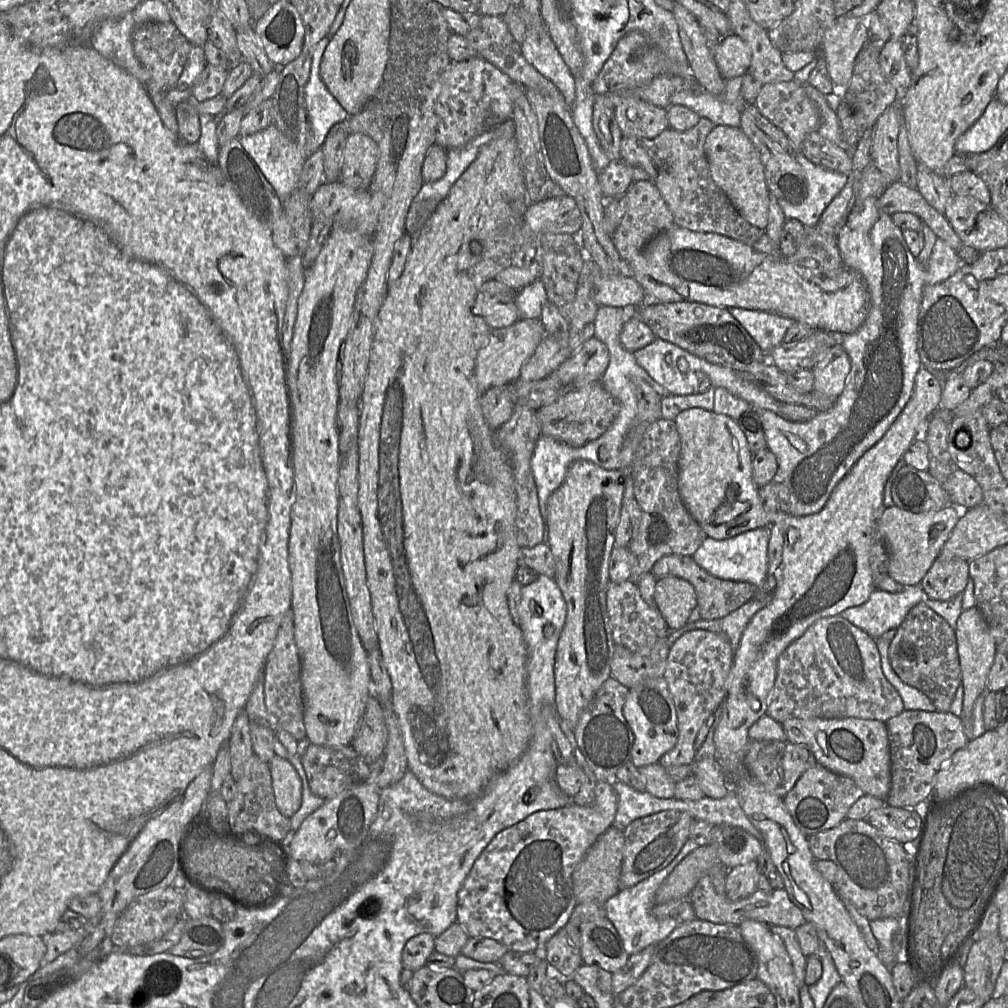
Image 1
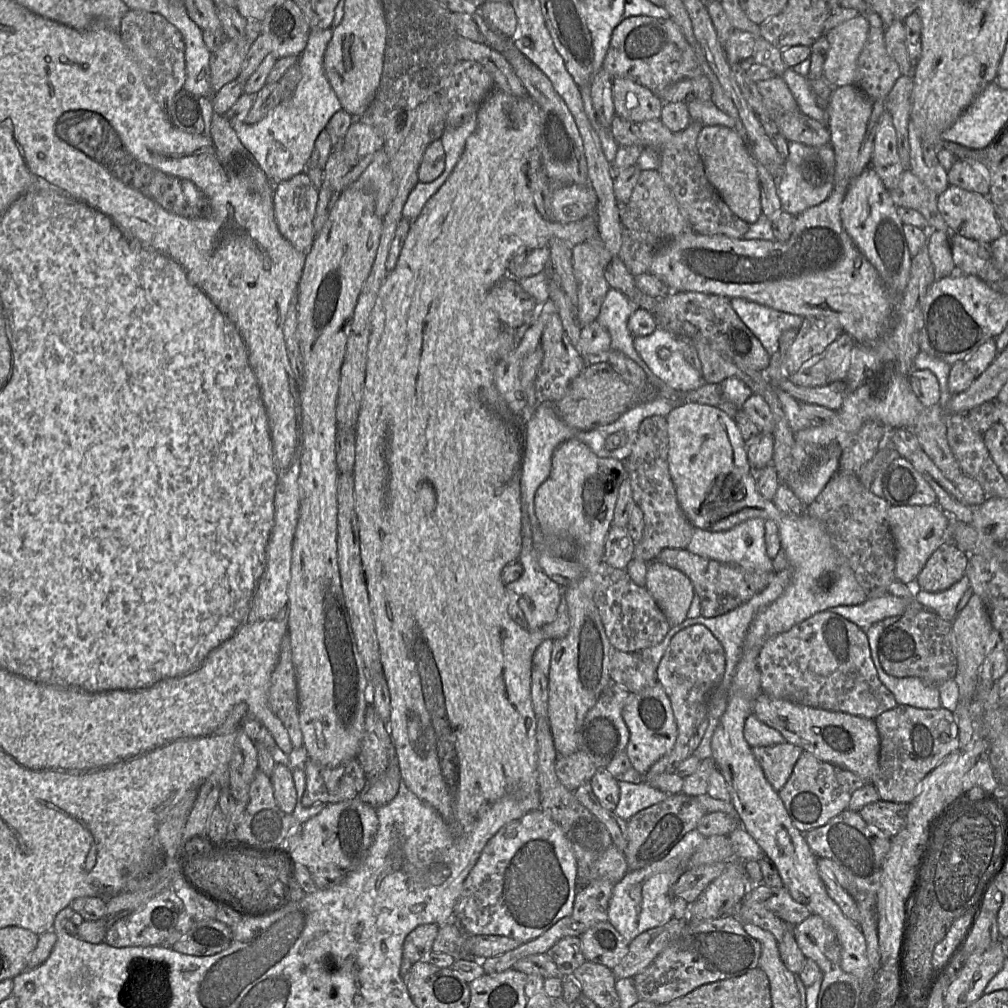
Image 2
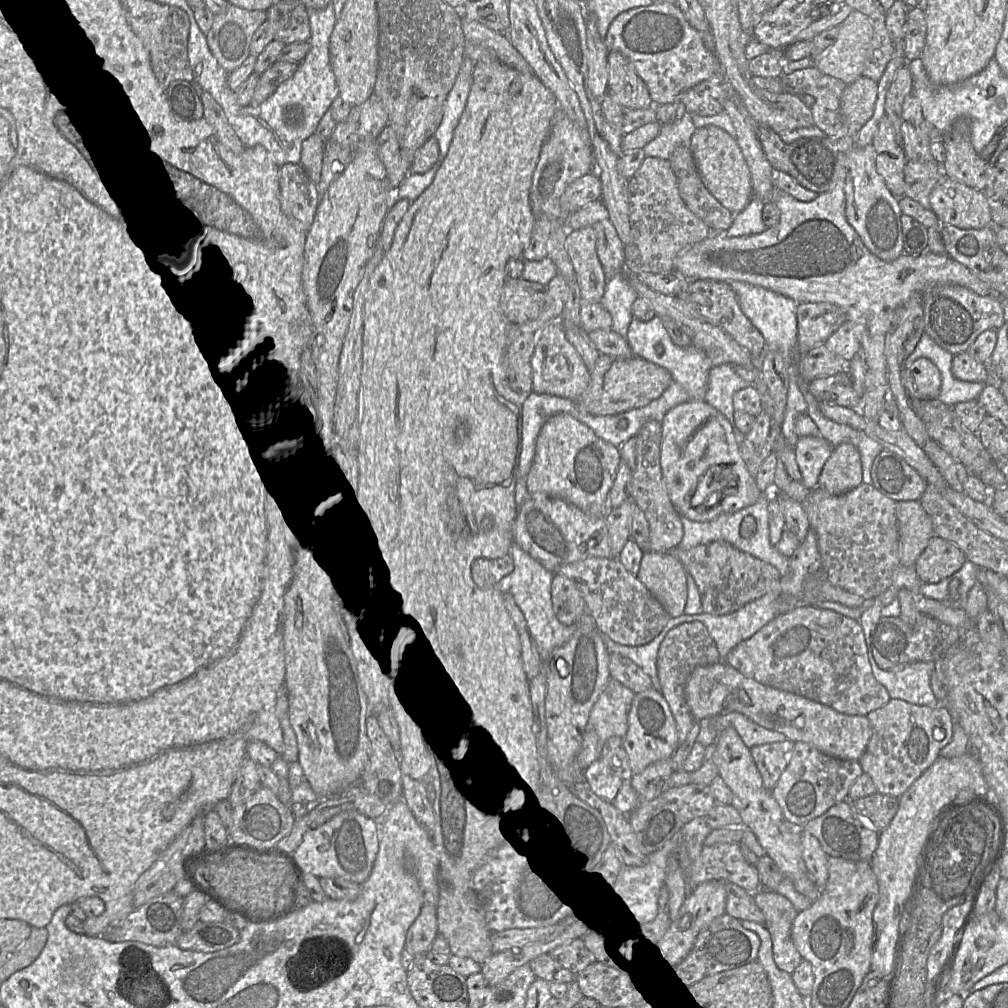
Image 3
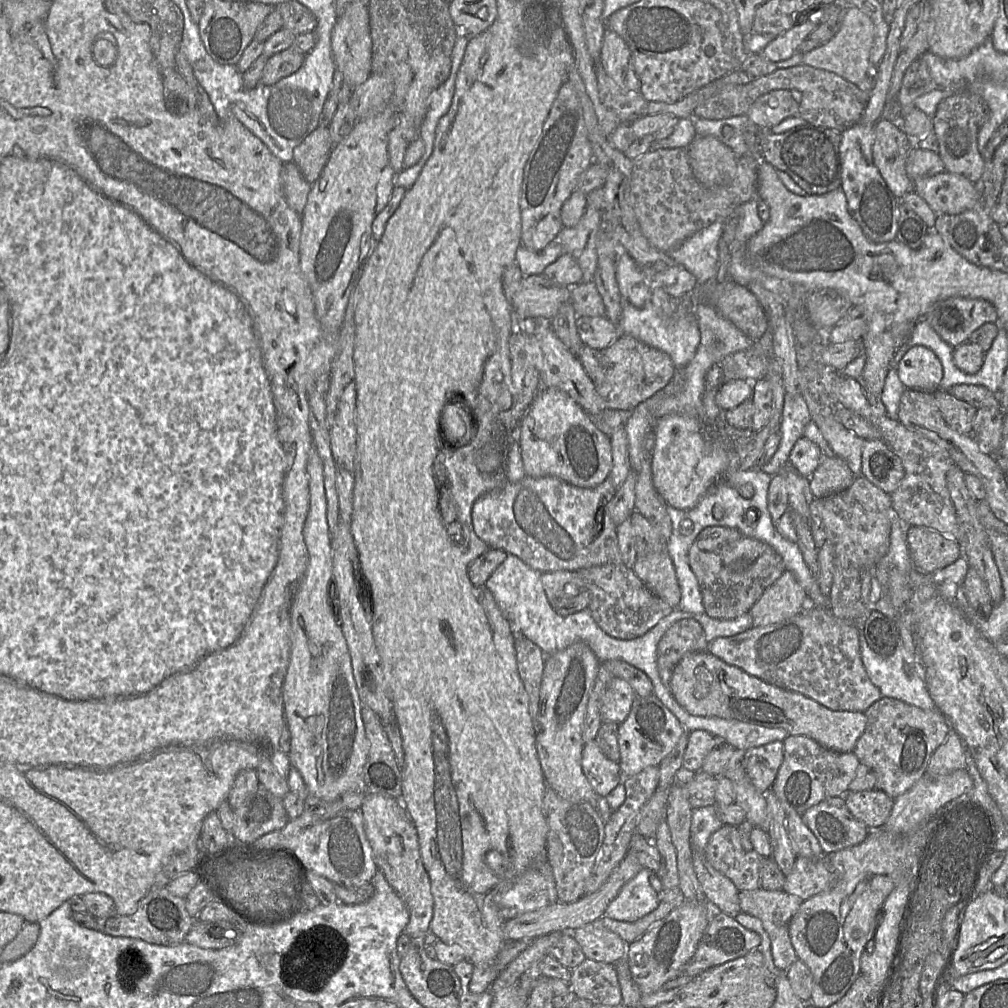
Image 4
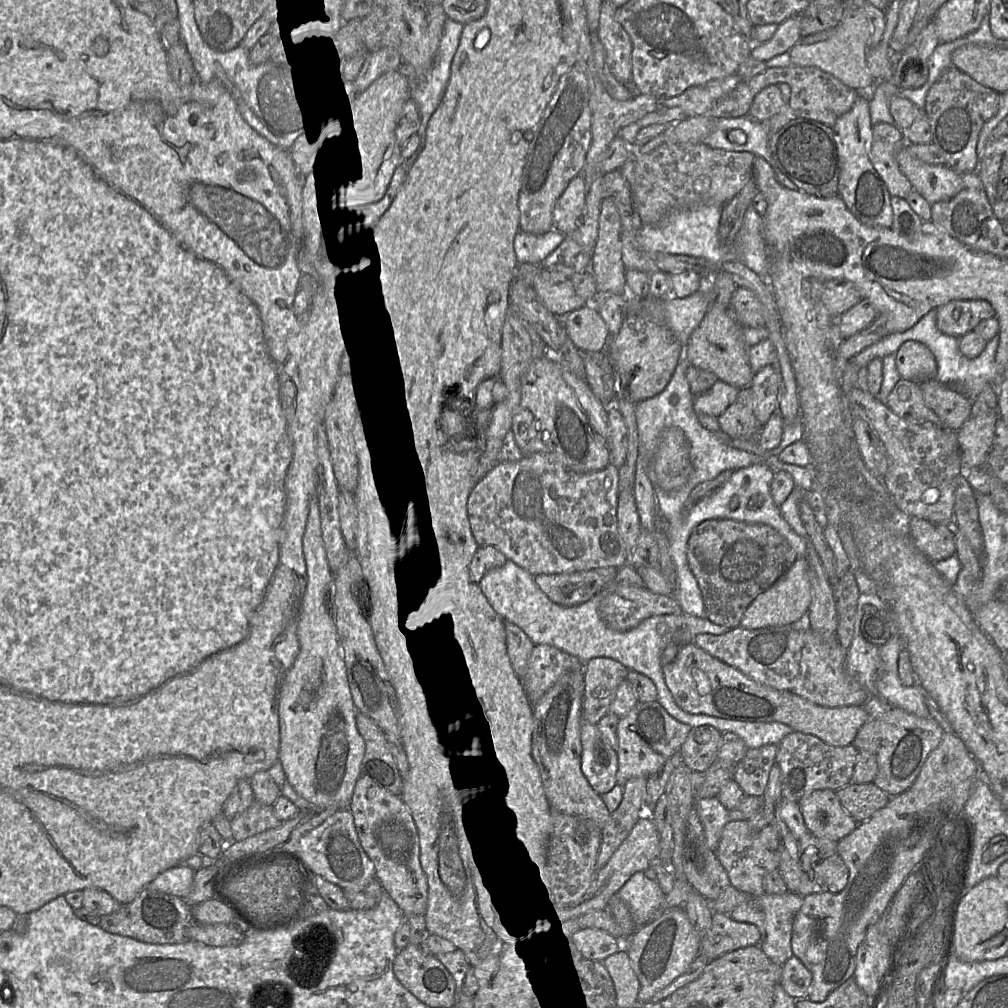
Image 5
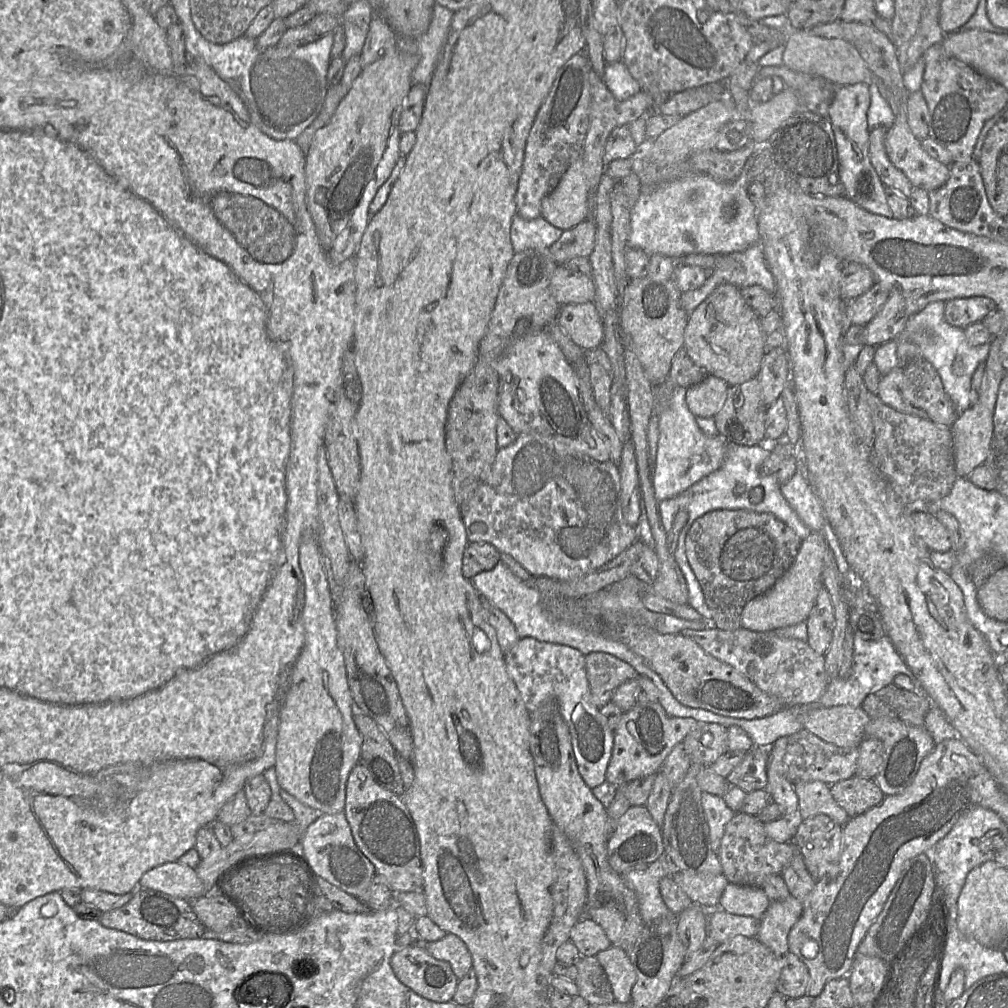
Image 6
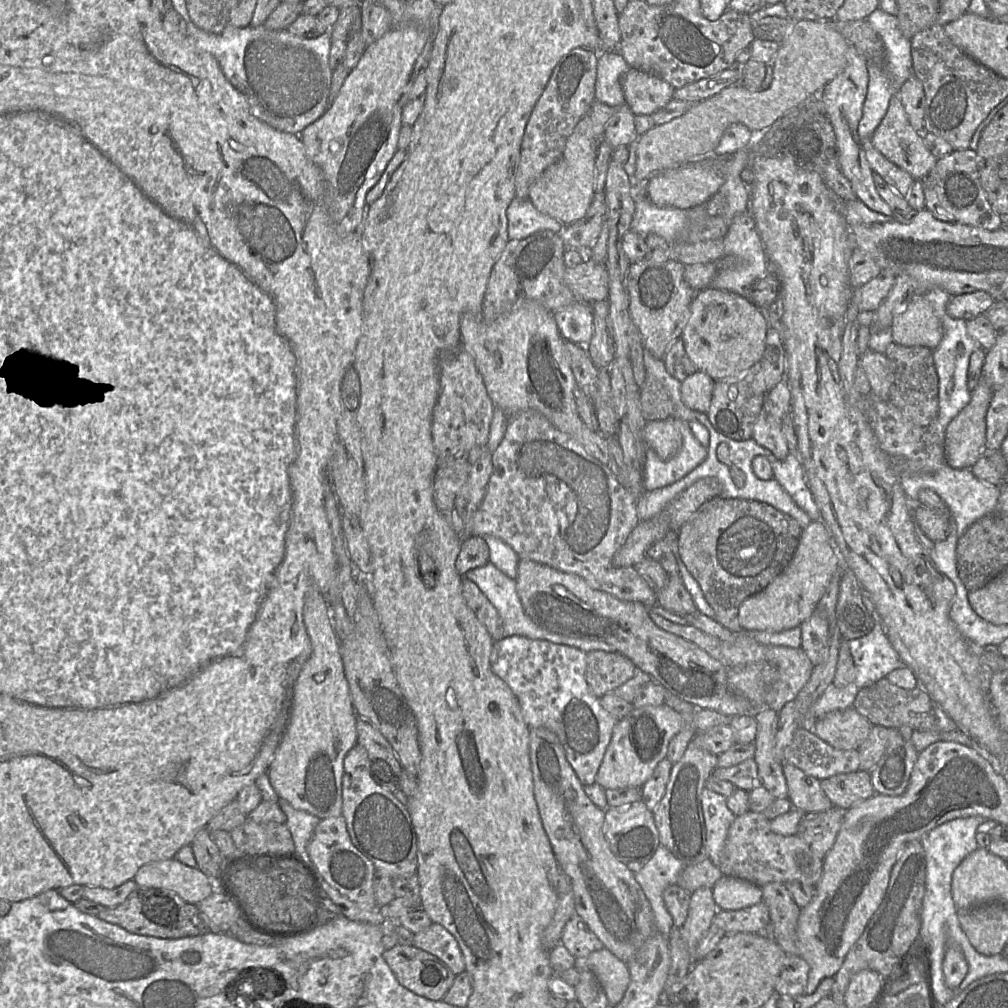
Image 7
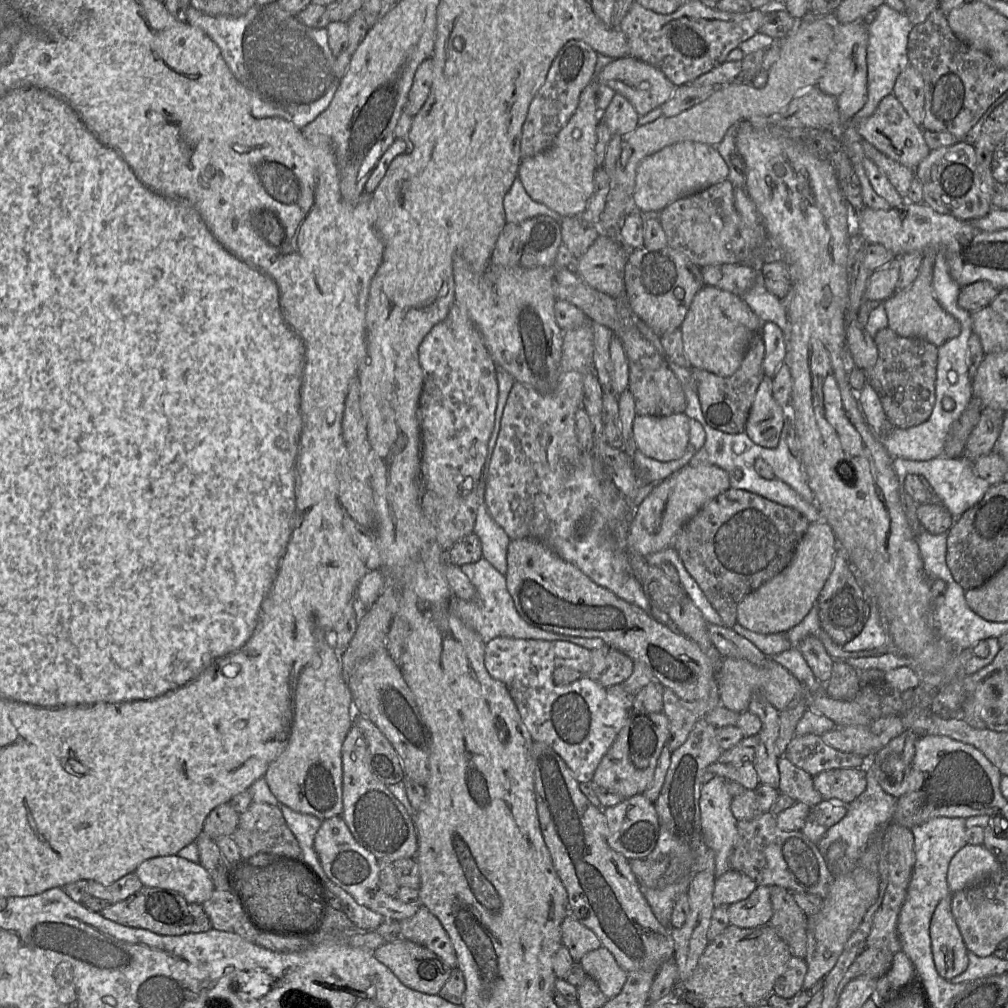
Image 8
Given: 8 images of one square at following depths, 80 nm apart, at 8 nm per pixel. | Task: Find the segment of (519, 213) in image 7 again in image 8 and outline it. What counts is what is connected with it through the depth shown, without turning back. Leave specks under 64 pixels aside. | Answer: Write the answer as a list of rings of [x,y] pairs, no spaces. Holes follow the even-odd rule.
[[[518,176],[504,196],[503,209],[507,223],[520,223],[534,216],[547,215],[560,224],[562,218],[555,211],[531,199]]]

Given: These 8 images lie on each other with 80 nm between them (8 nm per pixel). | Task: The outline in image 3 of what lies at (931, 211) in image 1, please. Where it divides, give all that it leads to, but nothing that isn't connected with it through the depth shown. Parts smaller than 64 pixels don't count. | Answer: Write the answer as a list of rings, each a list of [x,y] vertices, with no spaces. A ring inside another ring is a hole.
[[[907,160],[904,167],[906,190],[904,196],[918,202],[931,210],[929,196],[936,183],[945,177],[943,165],[934,163],[919,163]]]

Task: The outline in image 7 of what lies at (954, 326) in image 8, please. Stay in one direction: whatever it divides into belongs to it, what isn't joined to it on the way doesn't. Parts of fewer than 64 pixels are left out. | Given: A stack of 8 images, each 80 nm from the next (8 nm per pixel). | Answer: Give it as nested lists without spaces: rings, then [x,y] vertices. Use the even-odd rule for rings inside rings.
[[[919,295],[914,296],[906,310],[894,318],[891,334],[899,345],[923,346],[933,350],[940,344],[944,328],[926,295]]]

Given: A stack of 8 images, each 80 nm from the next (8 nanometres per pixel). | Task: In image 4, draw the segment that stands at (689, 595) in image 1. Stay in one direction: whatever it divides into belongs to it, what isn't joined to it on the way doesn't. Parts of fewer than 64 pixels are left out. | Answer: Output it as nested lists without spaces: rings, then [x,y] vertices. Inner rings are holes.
[[[666,551],[638,558],[632,570],[654,595],[678,608],[681,590],[673,561]]]

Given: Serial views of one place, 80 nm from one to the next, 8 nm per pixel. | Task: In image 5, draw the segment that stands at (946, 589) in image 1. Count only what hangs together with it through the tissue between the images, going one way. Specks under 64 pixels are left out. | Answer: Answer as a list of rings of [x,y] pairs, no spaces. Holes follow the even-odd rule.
[[[911,517],[909,519],[909,533],[915,547],[932,563],[955,555],[955,536],[947,526]]]

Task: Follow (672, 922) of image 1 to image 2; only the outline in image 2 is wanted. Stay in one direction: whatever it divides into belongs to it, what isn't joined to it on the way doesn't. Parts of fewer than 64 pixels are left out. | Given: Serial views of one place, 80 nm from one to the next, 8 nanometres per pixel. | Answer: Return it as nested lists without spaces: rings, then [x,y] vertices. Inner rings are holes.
[[[693,829],[685,834],[662,860],[642,869],[628,871],[614,885],[608,905],[607,921],[628,943],[639,934],[662,926],[673,918],[673,885],[686,869],[691,855],[704,840],[705,837],[697,829]]]

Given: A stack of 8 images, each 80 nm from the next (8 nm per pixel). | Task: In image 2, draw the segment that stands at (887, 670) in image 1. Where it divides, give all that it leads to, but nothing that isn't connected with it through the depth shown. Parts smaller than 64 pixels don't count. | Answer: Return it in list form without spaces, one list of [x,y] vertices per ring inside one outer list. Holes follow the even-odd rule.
[[[874,663],[880,681],[893,693],[898,704],[909,705],[920,709],[937,709],[941,707],[939,690],[937,686],[928,685],[917,677],[894,677],[889,675],[882,668]]]

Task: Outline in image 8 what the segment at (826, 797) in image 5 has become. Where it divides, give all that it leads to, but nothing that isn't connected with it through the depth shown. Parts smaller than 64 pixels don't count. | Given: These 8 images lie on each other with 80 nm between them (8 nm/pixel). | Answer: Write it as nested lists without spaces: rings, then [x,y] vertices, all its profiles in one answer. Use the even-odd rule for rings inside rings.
[[[784,755],[779,756],[778,769],[779,793],[787,794],[796,802],[802,802],[810,808],[823,800],[822,795],[814,787],[813,776],[795,766]]]

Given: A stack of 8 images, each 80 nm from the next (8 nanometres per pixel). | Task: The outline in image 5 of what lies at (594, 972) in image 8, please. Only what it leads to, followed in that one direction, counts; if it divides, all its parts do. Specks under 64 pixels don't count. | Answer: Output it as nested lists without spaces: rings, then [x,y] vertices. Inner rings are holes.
[[[625,948],[606,957],[604,964],[612,978],[616,1004],[621,1007],[631,1007],[638,1004],[639,981],[631,966],[631,961]]]

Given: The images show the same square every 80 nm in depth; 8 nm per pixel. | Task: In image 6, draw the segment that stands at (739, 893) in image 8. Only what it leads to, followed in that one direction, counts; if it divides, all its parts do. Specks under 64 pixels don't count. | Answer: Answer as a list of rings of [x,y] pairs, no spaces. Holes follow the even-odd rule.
[[[728,883],[718,907],[730,914],[762,919],[769,904],[762,888]]]

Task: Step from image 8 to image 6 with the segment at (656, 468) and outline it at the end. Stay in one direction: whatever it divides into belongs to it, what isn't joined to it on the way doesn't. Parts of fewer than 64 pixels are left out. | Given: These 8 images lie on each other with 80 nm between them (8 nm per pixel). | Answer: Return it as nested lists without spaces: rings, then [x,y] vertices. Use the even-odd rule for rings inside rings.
[[[671,380],[668,383],[673,385],[673,397],[670,406],[665,410],[656,411],[658,421],[659,438],[657,443],[657,450],[655,460],[652,466],[652,485],[654,489],[654,496],[658,502],[673,498],[692,485],[709,475],[710,473],[720,469],[724,463],[725,454],[727,451],[727,439],[722,435],[708,436],[698,426],[696,416],[689,410],[686,403],[686,390],[682,386],[678,386]]]

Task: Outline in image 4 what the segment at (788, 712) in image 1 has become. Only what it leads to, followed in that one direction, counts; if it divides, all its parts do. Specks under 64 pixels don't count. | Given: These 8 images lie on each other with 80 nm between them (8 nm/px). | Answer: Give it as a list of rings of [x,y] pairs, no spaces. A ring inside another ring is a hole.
[[[807,603],[802,612],[785,621],[713,639],[708,642],[707,652],[749,675],[798,692],[833,711],[865,712],[883,697],[864,667],[856,625],[812,604]]]

